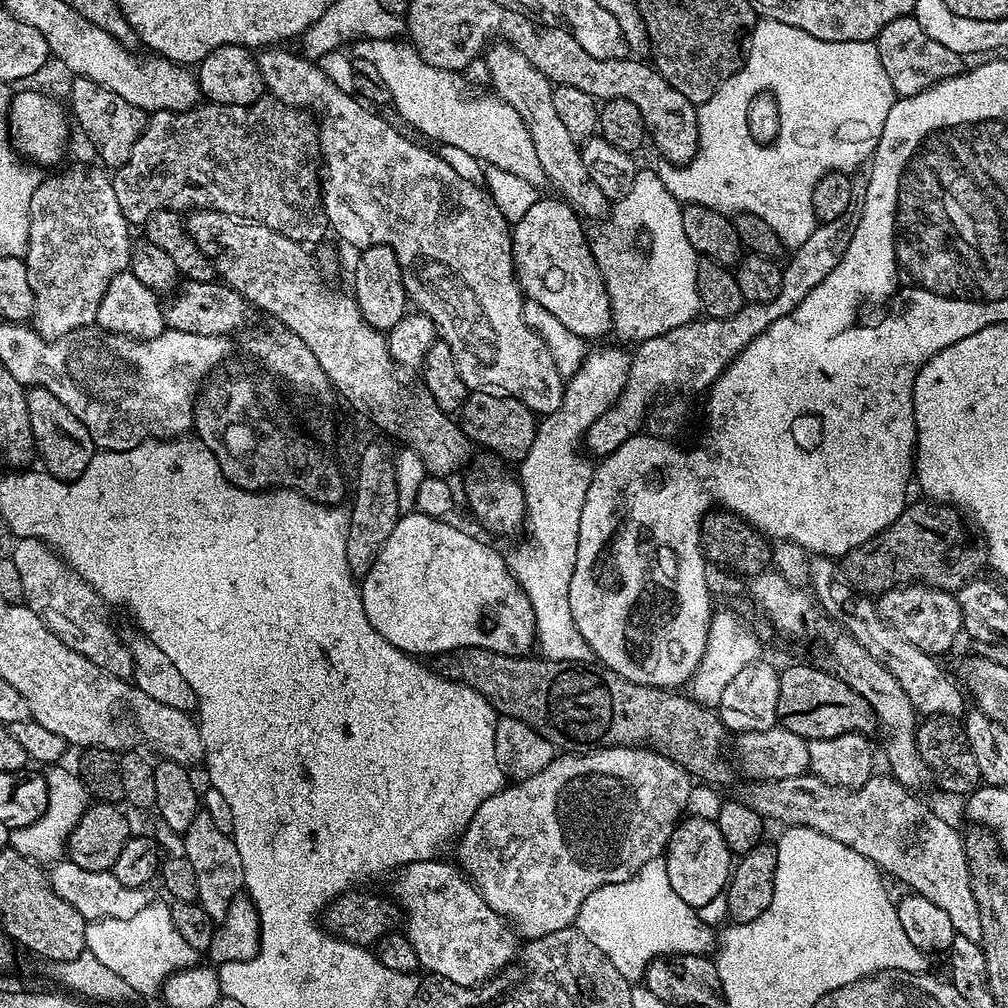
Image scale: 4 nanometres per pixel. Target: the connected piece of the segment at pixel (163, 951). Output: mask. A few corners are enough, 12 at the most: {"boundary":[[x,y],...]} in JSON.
{"boundary":[[171,905],[98,919],[86,950],[135,995],[185,967]]}

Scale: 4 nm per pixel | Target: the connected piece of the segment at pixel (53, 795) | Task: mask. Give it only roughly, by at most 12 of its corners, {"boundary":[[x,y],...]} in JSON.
{"boundary":[[49,767],[46,810],[11,829],[9,847],[36,863],[65,855],[90,794],[78,774]]}

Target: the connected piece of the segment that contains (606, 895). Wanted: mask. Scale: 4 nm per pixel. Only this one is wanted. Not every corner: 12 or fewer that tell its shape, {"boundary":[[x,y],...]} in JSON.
{"boundary":[[666,862],[582,902],[574,927],[640,982],[660,956],[716,936],[674,894]]}

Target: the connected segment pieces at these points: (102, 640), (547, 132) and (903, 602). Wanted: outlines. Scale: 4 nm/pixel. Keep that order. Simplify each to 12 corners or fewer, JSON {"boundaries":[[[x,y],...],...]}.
{"boundaries":[[[38,538],[10,558],[23,603],[106,674],[133,675],[105,601]],[[513,44],[487,49],[491,89],[534,138],[547,183],[577,216],[610,202],[554,110],[552,81]],[[919,582],[876,608],[906,642],[937,658],[964,623],[955,595]]]}

